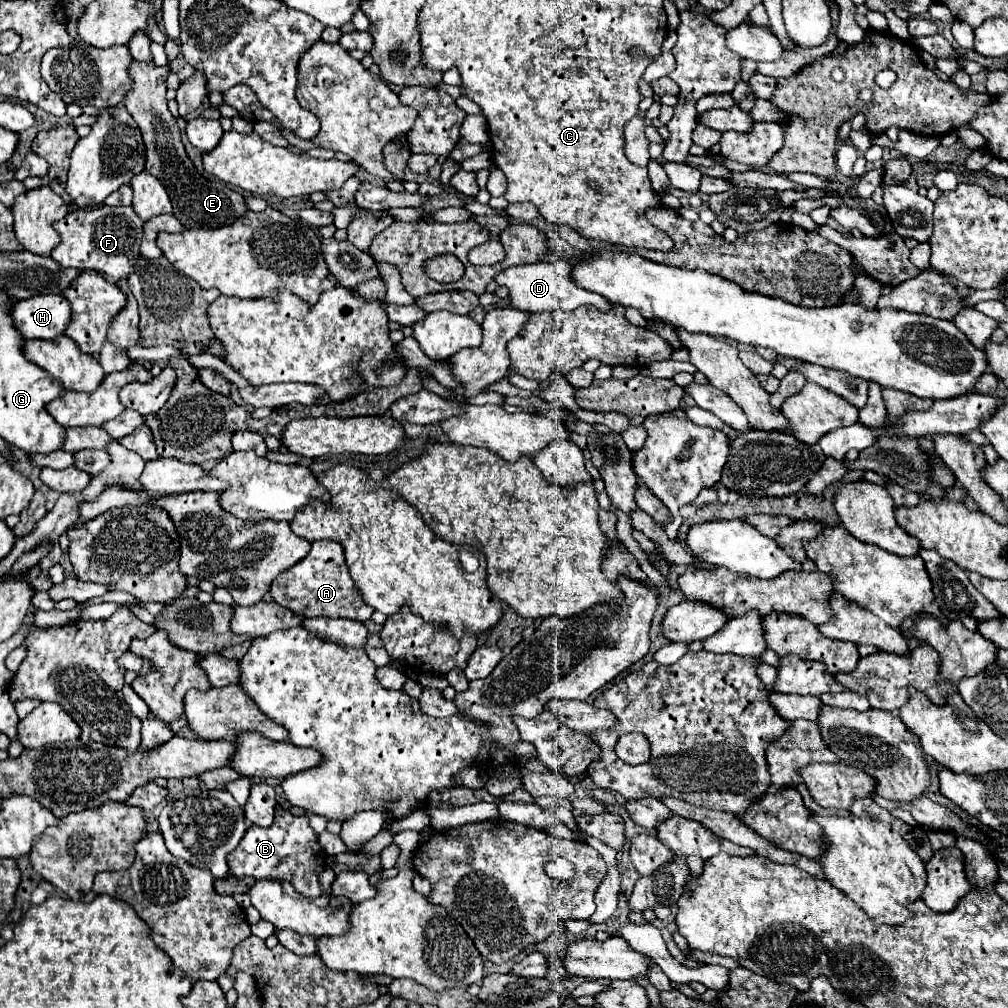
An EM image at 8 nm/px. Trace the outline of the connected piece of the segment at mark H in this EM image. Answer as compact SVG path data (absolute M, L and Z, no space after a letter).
M40 295L14 301L10 315L24 339L56 339L70 321L70 305L62 295Z

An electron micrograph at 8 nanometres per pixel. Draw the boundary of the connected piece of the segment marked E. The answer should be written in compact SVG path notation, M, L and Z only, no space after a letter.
M132 61L128 67L128 75L132 79L132 89L124 95L124 105L128 113L138 123L144 145L146 145L146 171L152 173L166 187L170 201L174 205L174 217L184 227L222 227L238 217L242 217L248 207L244 203L244 193L222 183L210 181L202 177L184 151L184 143L180 139L180 129L176 117L168 111L166 105L166 79L170 73L170 65L158 67L154 63Z

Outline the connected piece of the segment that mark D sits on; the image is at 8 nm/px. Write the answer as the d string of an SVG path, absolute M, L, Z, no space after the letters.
M564 259L558 261L540 261L520 267L508 267L502 273L494 277L498 285L508 287L510 291L510 305L520 311L528 313L540 313L540 311L574 311L582 305L594 305L598 309L612 309L610 301L606 301L602 295L590 293L578 285L574 285L570 277L570 265Z

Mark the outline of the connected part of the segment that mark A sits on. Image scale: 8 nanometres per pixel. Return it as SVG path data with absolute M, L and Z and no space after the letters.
M326 539L314 541L310 553L304 559L280 573L272 581L270 595L276 603L302 617L344 617L366 623L374 613L374 609L362 601L358 587L350 577L342 545Z

